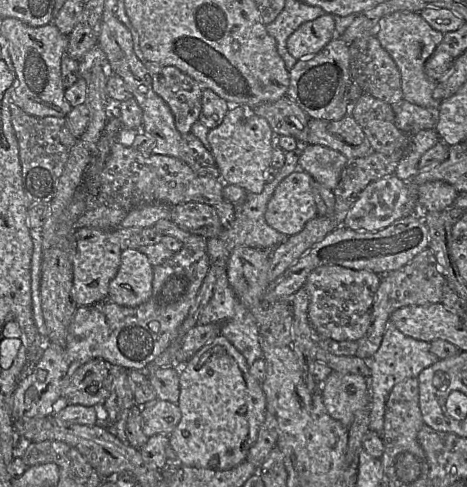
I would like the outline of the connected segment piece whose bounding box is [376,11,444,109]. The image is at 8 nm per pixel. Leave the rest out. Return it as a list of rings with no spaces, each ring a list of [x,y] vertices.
[[[400,11],[380,19],[376,38],[394,60],[399,70],[403,100],[426,109],[439,109],[442,101],[438,101],[433,97],[434,89],[438,83],[427,76],[424,67],[427,60],[441,43],[443,36],[441,32],[434,30],[428,24],[420,13]]]

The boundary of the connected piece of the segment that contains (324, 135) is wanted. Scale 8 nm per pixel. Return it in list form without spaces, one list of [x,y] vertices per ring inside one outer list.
[[[352,115],[335,121],[310,118],[308,144],[319,144],[336,150],[348,160],[374,152],[366,135]]]

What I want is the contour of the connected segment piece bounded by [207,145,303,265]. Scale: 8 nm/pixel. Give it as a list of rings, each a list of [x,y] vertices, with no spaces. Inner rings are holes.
[[[303,145],[297,149],[285,153],[285,163],[279,169],[278,174],[271,182],[265,184],[261,193],[255,194],[246,192],[246,199],[243,203],[232,203],[234,205],[235,220],[230,228],[224,228],[218,237],[207,240],[207,253],[212,265],[224,264],[232,252],[238,246],[273,250],[278,245],[284,243],[288,236],[277,232],[265,221],[267,204],[279,183],[291,173],[299,169],[299,158],[302,154]]]

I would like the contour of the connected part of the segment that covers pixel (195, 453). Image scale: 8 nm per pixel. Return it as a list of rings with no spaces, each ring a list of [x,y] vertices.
[[[222,334],[179,368],[181,419],[168,436],[181,465],[229,470],[246,460],[265,421],[266,398],[261,383],[249,372],[244,356]]]

